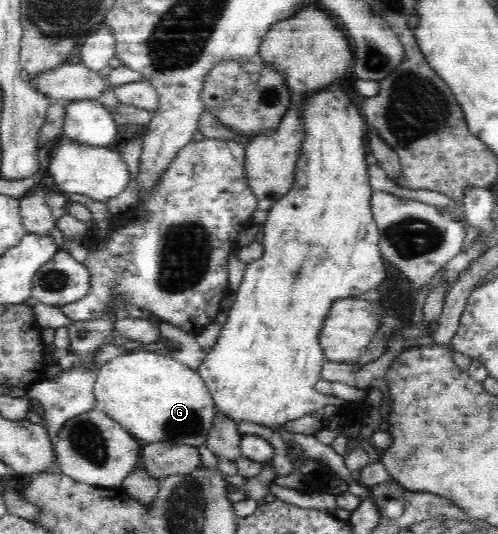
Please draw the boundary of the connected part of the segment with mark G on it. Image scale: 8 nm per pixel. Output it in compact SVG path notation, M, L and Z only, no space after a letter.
M136 349L124 352L101 366L93 386L95 408L105 412L121 424L135 440L142 444L154 441L200 446L208 440L213 418L217 414L214 399L198 371L182 364L171 356L163 356L150 350Z

